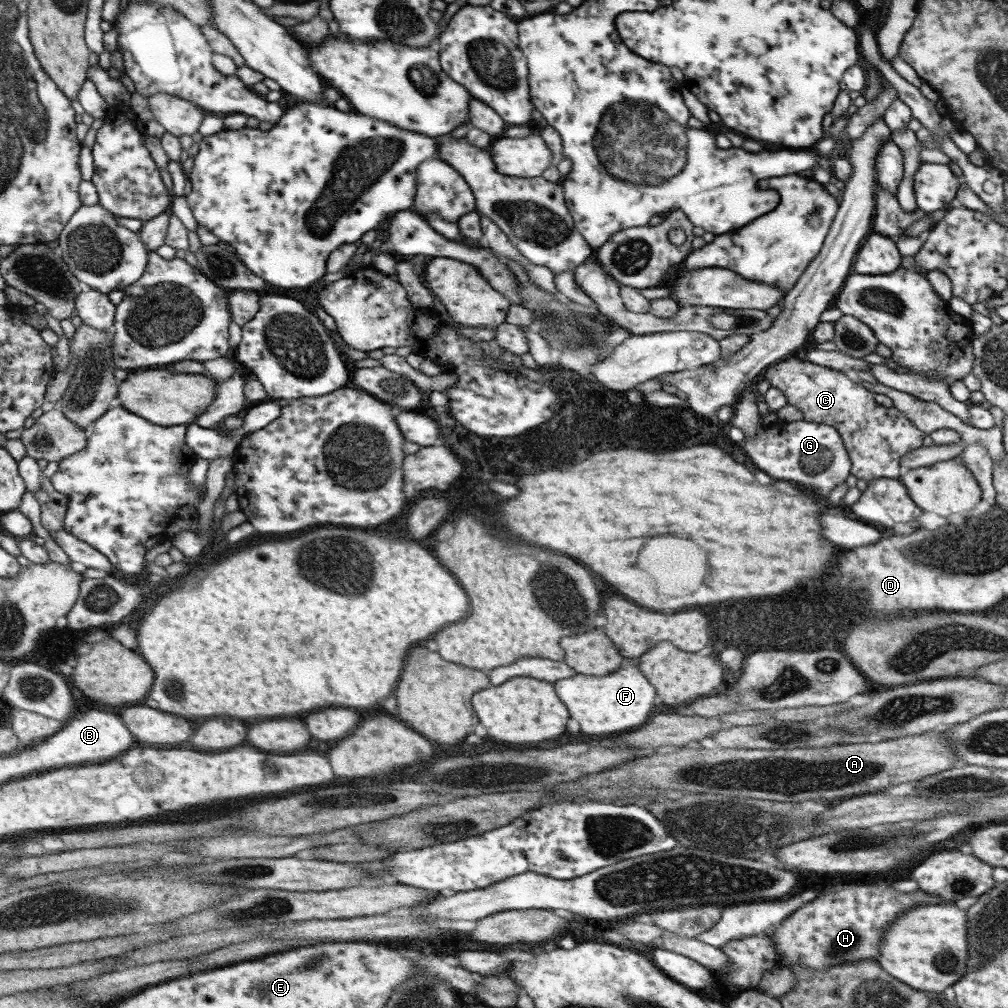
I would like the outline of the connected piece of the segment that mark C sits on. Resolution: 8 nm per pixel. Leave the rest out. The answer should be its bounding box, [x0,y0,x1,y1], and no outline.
[760,353,925,480]

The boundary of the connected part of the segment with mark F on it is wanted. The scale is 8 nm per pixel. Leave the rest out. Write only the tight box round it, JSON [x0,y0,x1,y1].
[552,667,655,738]

